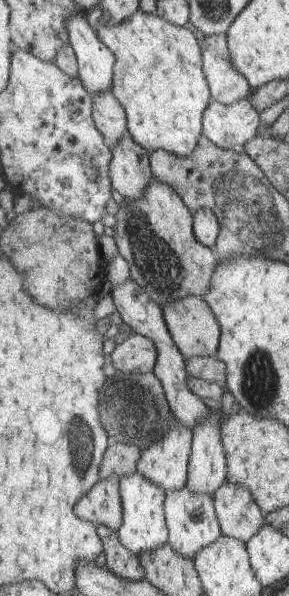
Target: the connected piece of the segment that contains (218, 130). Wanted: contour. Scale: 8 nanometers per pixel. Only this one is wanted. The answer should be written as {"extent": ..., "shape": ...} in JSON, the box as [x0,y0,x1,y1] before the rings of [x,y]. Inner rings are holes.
{"extent":[203,97,259,154],"shape":[[[212,97],[203,125],[203,133],[219,147],[247,154],[247,143],[258,135],[259,111],[252,104],[251,97],[229,105]]]}

